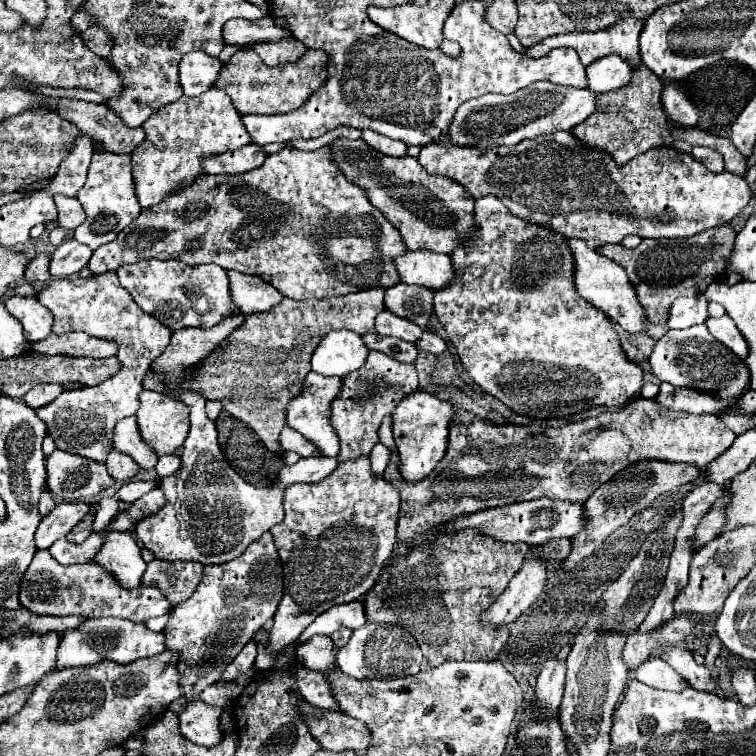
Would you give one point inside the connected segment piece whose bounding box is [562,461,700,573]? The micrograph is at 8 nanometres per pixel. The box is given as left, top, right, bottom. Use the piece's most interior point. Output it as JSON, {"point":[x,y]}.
{"point":[613,504]}

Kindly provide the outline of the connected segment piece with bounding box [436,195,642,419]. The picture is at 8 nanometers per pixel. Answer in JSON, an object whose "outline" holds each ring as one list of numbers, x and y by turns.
{"outline":[[482,197,476,201,474,207,474,215,476,215,476,225,478,225,478,233,466,241,466,245,462,249,456,249,452,253,452,263,456,269,456,279,454,283,444,289,440,295,436,295,436,313,438,319,442,323,442,327,446,329,446,337,448,341,454,345,456,353,462,359,464,369,470,373,470,377,490,395,494,395,496,399,500,399,502,403,506,403,510,409,514,409,520,415,528,415,532,419,552,419,552,417,568,417,574,413,580,413,588,407,596,407,596,405,604,405,604,407,620,407,628,401,634,399,634,395,638,393,638,389,642,387,642,365,636,359,628,359,618,333,612,327,612,321,606,317,606,313,602,313,600,309,596,309,594,305,590,305,586,299,578,297,578,289,574,285,574,257,570,253,570,245,568,241,560,235,554,233,542,225,534,225,528,221,522,221,520,217,514,217,506,205,502,205,502,201,498,201,498,197]]}

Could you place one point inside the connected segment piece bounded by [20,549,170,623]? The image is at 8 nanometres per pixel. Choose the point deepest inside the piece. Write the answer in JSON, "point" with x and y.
{"point":[47,588]}

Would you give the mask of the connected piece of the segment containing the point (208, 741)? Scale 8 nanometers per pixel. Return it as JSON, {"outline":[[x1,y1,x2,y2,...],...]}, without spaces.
{"outline":[[204,703,188,705,180,715,180,733,202,747,214,747,224,741,224,731,220,725,224,709,214,709]]}

